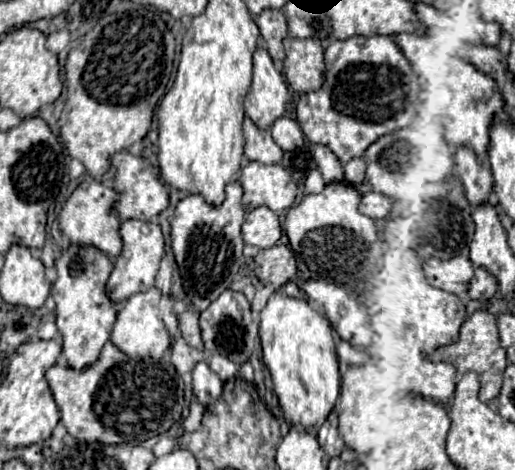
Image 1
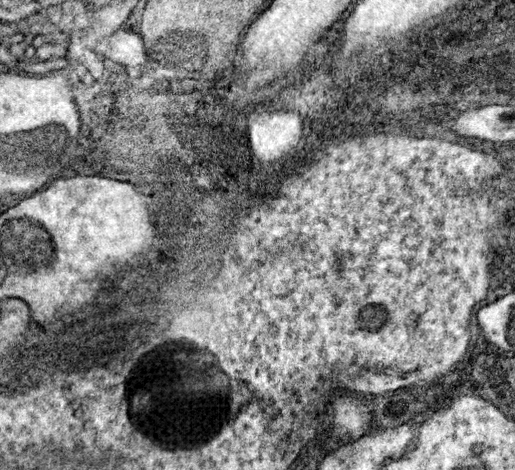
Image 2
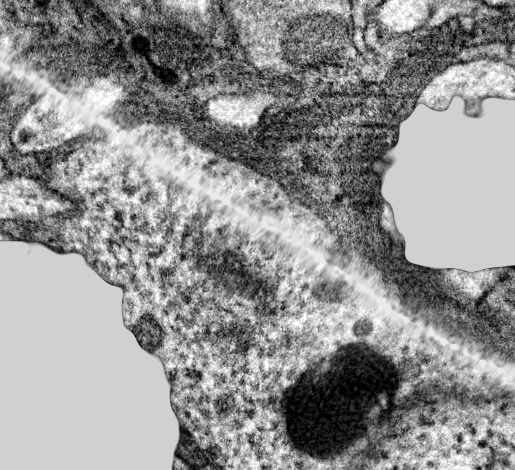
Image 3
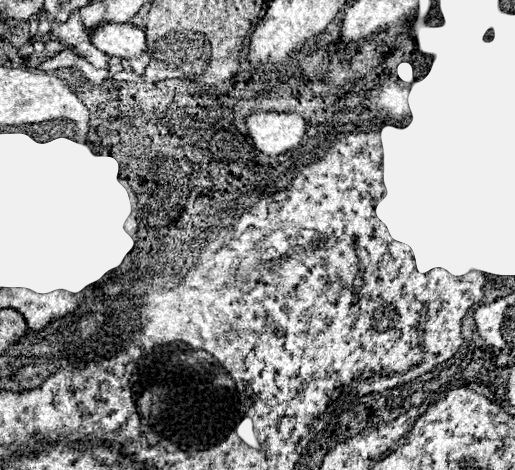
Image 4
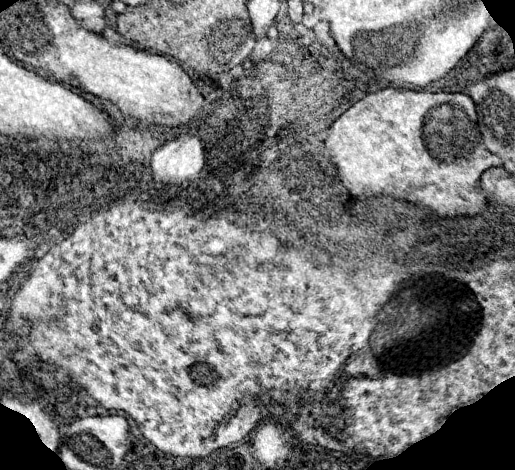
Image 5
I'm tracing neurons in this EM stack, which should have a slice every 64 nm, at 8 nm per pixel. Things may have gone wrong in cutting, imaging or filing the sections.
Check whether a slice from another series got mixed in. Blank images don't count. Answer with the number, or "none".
1

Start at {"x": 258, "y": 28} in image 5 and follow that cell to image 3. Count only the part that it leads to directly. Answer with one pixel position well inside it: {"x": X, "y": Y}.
{"x": 404, "y": 13}

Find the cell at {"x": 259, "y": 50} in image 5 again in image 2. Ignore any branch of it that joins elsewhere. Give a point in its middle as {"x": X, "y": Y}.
{"x": 144, "y": 82}

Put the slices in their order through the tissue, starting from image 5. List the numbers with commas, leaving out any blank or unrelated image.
5, 2, 4, 3

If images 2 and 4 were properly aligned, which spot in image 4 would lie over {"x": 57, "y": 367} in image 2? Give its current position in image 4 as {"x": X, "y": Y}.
{"x": 60, "y": 373}

